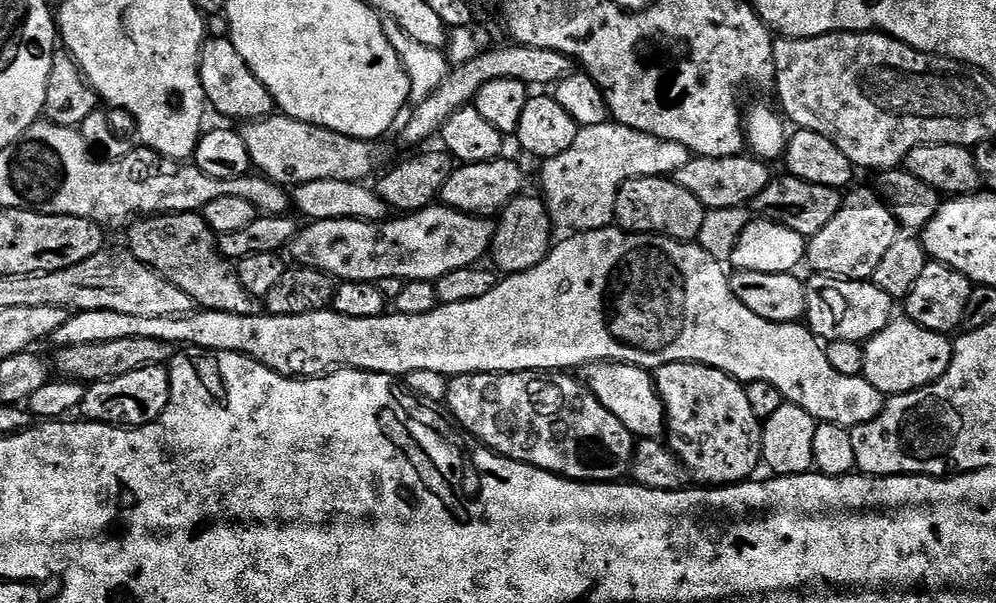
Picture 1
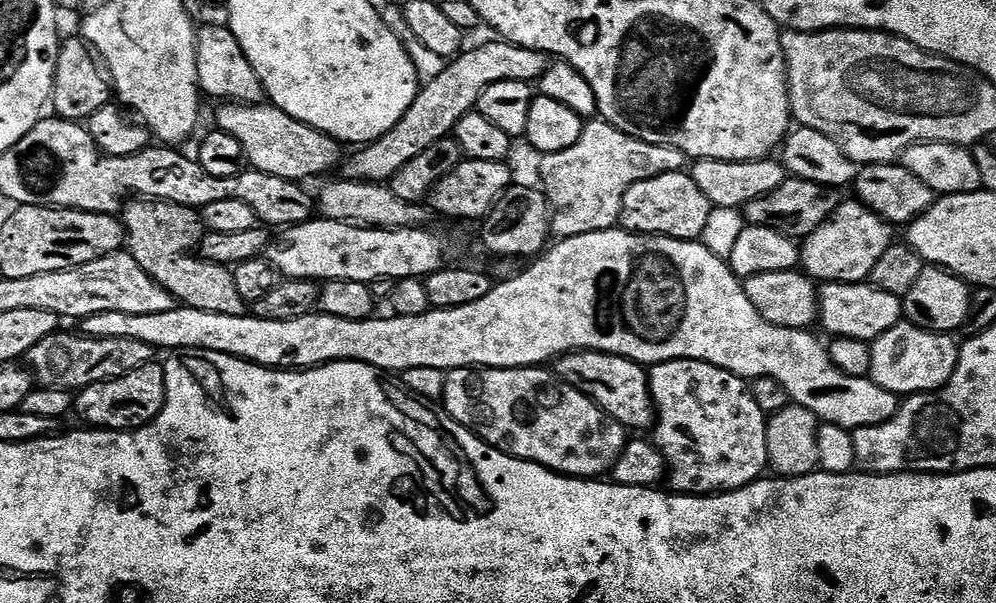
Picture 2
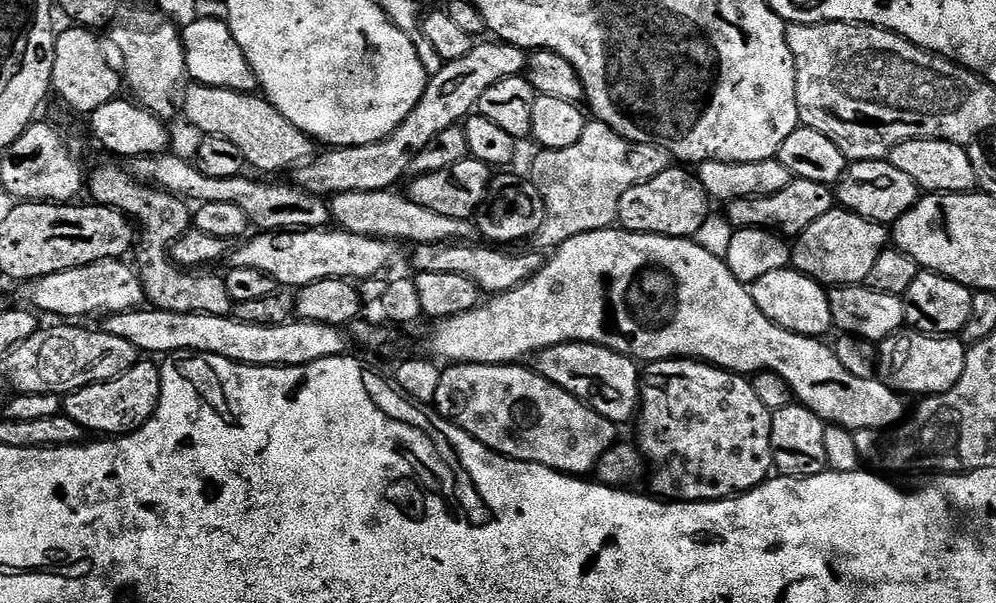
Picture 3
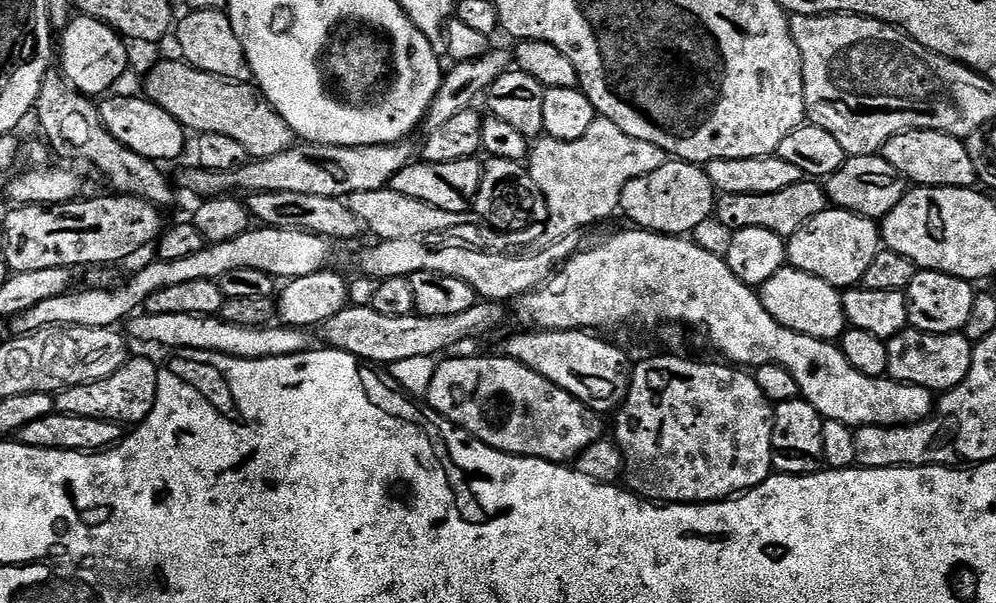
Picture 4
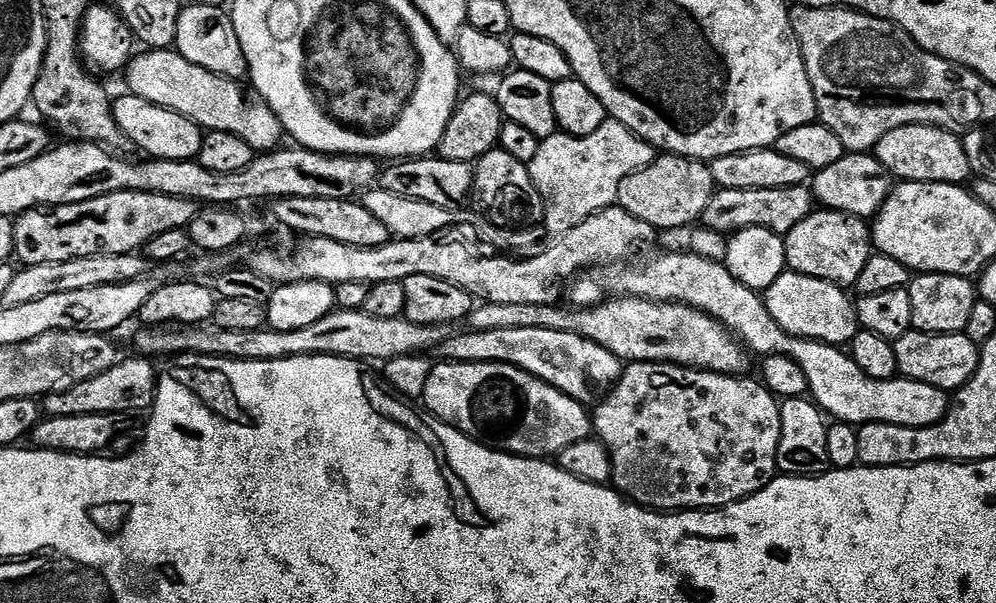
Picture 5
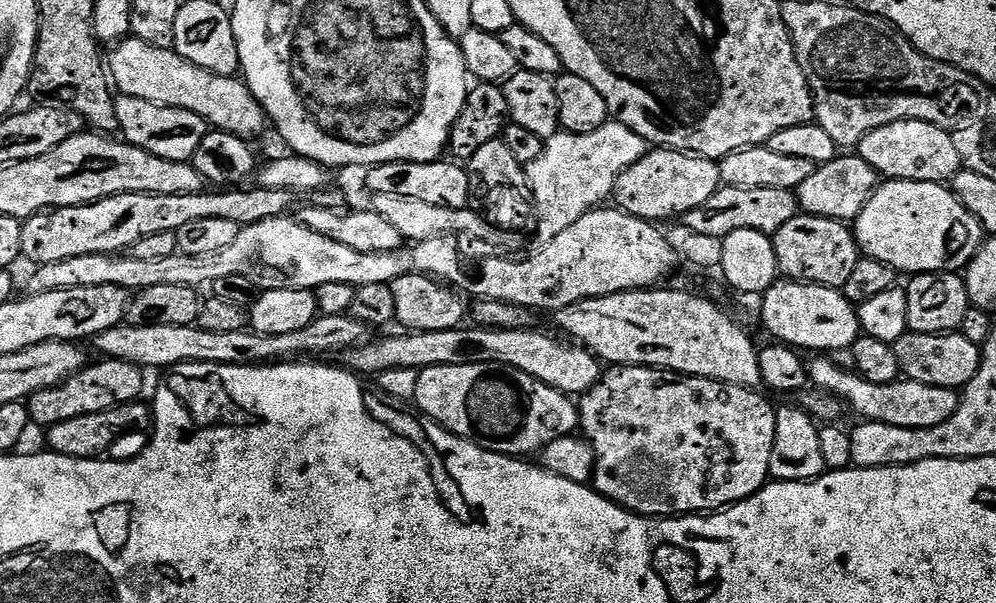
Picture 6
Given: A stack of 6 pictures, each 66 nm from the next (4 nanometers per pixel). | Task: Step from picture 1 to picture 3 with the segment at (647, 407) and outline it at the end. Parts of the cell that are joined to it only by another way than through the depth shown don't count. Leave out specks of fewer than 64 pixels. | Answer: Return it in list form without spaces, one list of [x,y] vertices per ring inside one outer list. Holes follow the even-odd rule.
[[[569,340],[566,344],[554,344],[535,353],[534,370],[542,378],[554,382],[562,390],[574,394],[583,404],[588,404],[602,418],[623,426],[637,415],[640,406],[641,369],[637,361],[597,344],[583,344]]]

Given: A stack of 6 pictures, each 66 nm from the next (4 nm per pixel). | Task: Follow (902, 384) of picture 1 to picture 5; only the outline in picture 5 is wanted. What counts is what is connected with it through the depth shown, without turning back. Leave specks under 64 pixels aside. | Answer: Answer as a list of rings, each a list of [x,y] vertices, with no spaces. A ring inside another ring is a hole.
[[[910,331],[902,334],[894,342],[894,354],[896,355],[896,370],[903,379],[926,382],[930,386],[940,388],[943,392],[952,394],[956,389],[961,388],[966,381],[974,374],[974,370],[980,361],[980,348],[970,338],[966,338],[963,332],[951,332],[950,334],[932,335],[930,332]]]

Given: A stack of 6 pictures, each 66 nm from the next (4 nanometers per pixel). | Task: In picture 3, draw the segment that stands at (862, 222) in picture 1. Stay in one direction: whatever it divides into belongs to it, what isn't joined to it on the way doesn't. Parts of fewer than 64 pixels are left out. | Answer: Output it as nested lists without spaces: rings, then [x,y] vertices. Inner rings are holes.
[[[834,206],[829,212],[822,214],[818,222],[806,226],[806,230],[802,230],[802,234],[795,237],[791,245],[790,264],[797,272],[806,274],[825,286],[860,286],[867,281],[878,254],[882,254],[882,250],[889,247],[889,244],[890,232],[885,225],[875,224],[858,214]]]

